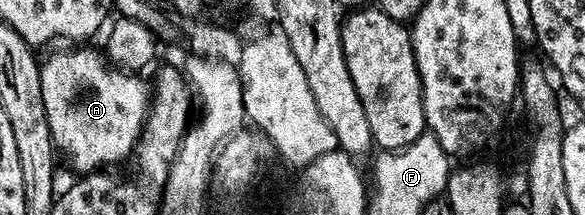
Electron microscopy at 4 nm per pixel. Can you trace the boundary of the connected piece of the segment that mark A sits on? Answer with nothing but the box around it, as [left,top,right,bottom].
[40,46,151,174]

